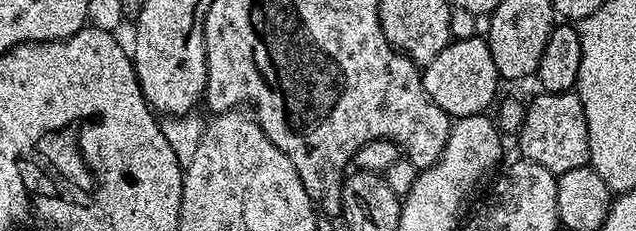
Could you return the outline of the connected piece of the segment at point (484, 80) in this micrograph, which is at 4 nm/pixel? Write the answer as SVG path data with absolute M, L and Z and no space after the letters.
M475 36L450 41L444 52L440 52L436 60L424 67L422 83L430 99L440 104L440 108L444 108L451 119L457 120L473 114L486 114L489 106L495 105L494 97L498 94L500 79L485 37Z

